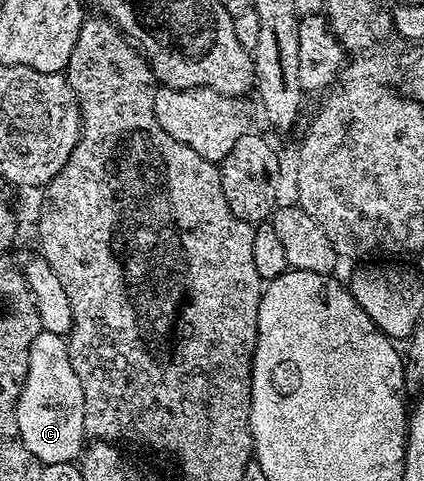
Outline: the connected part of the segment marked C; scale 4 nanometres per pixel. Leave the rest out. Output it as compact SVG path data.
M43 330L30 342L28 369L24 383L20 385L20 397L16 403L16 436L21 444L38 458L41 464L79 461L85 447L84 395L82 382L70 366L67 339Z

